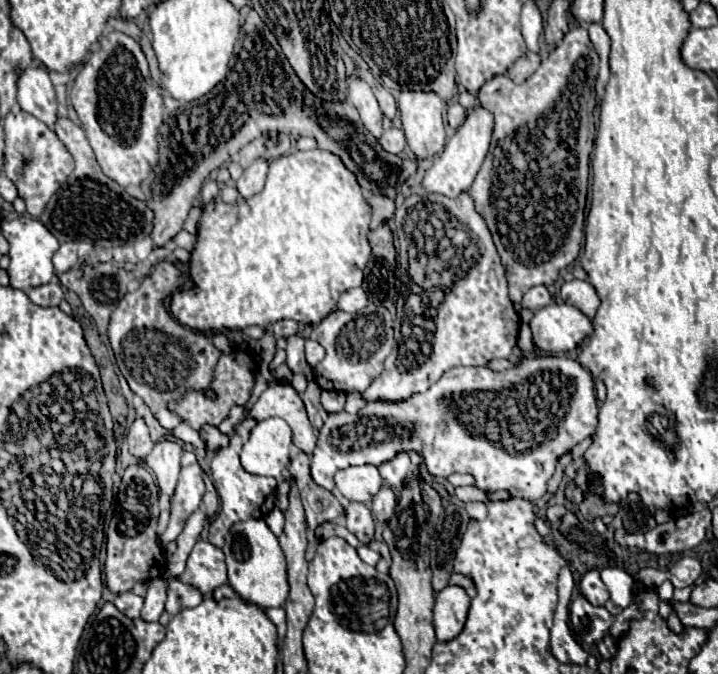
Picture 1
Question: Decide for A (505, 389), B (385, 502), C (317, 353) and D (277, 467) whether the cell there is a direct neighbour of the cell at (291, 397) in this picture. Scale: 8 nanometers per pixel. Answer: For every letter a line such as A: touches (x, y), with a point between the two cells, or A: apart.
A: touches (316, 443)
B: apart
C: apart
D: touches (281, 419)

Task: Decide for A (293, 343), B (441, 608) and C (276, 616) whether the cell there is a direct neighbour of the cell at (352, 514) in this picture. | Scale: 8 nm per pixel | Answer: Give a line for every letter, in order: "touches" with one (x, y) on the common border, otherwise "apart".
A: apart
B: apart
C: apart

